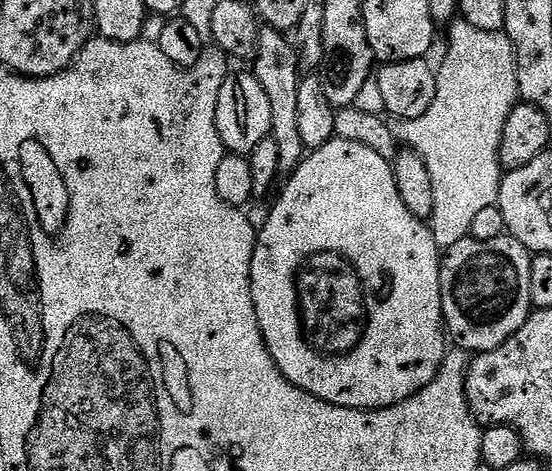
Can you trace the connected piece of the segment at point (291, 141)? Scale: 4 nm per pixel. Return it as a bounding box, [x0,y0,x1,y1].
[254,26,306,173]

